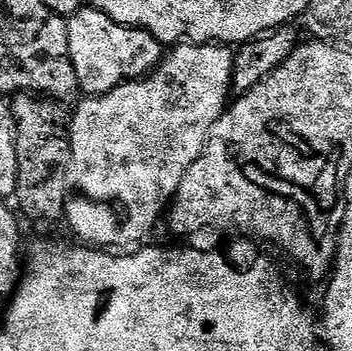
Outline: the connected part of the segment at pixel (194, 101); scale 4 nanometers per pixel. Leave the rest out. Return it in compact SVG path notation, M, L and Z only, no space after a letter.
M176 45L165 54L160 66L151 75L135 79L131 83L124 83L115 87L109 95L103 97L84 97L75 104L76 116L71 116L70 130L72 132L72 178L74 190L68 196L66 208L66 223L72 226L72 231L81 244L97 249L132 249L143 244L144 239L156 227L160 214L169 210L170 204L175 200L178 189L186 177L186 173L200 160L200 155L208 143L208 136L212 134L212 127L220 120L229 106L228 94L233 94L232 86L232 60L233 52L224 45L205 45L193 47L191 45Z

